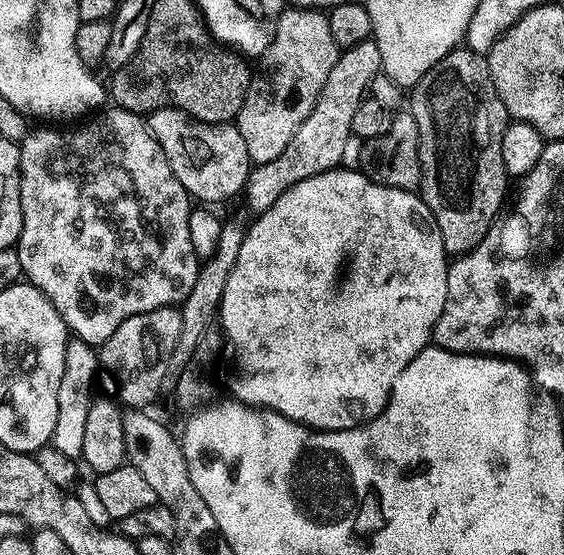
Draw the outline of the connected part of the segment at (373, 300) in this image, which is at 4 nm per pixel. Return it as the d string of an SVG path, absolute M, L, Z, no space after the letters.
M338 166L332 172L315 174L315 178L303 178L303 182L291 186L291 190L287 190L287 194L283 194L283 198L279 198L279 202L275 202L275 206L271 206L266 212L260 213L256 219L257 221L253 225L248 225L243 242L239 246L239 258L235 258L235 266L227 278L227 284L223 286L223 296L219 307L219 328L223 333L224 339L228 343L229 340L233 343L233 364L237 367L237 373L233 376L232 399L254 410L277 412L278 415L285 416L288 420L294 420L296 424L303 424L307 428L322 432L338 432L348 428L360 428L362 424L368 424L387 406L389 395L393 393L393 387L399 378L399 374L403 374L403 370L424 348L430 347L433 338L433 327L435 322L439 322L439 314L443 314L443 302L447 302L447 274L449 273L451 260L443 246L443 238L439 234L439 226L435 226L435 218L431 214L431 210L425 205L424 200L421 199L417 192L404 192L403 190L388 188L370 180L360 170L350 170L344 166Z

